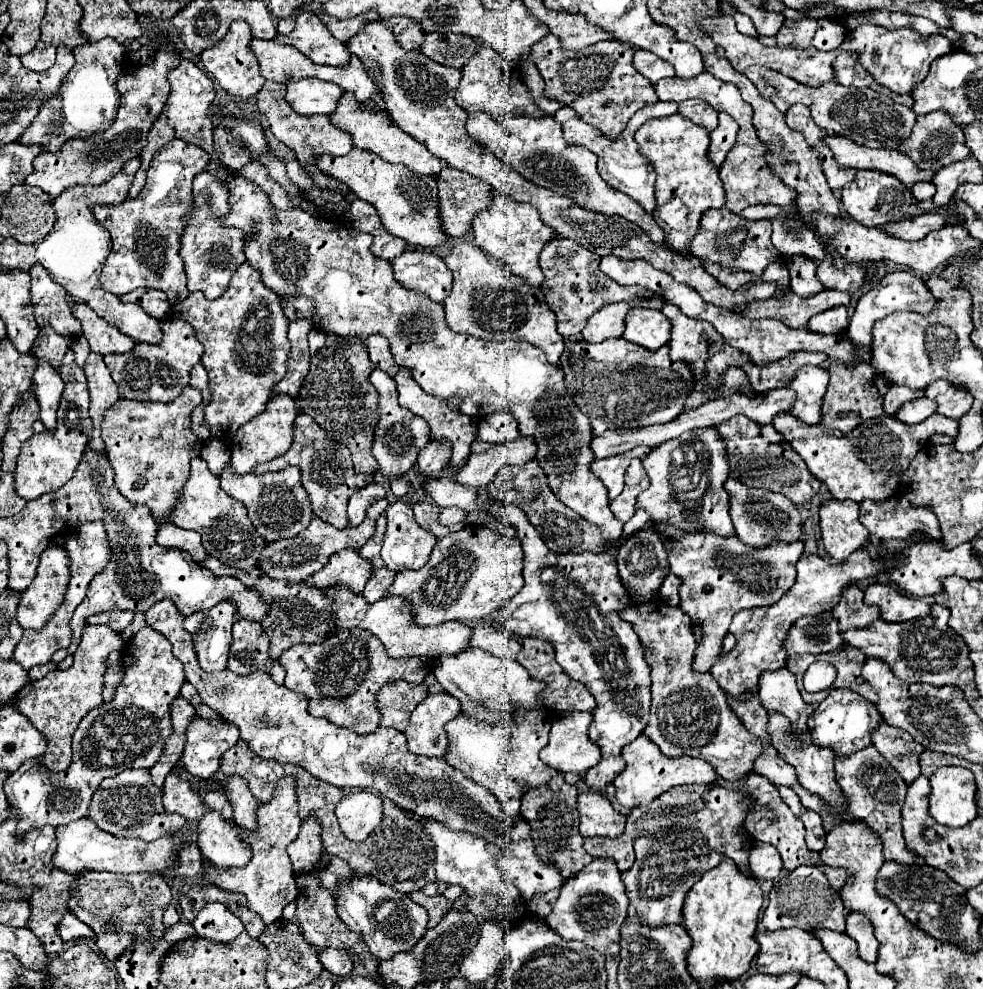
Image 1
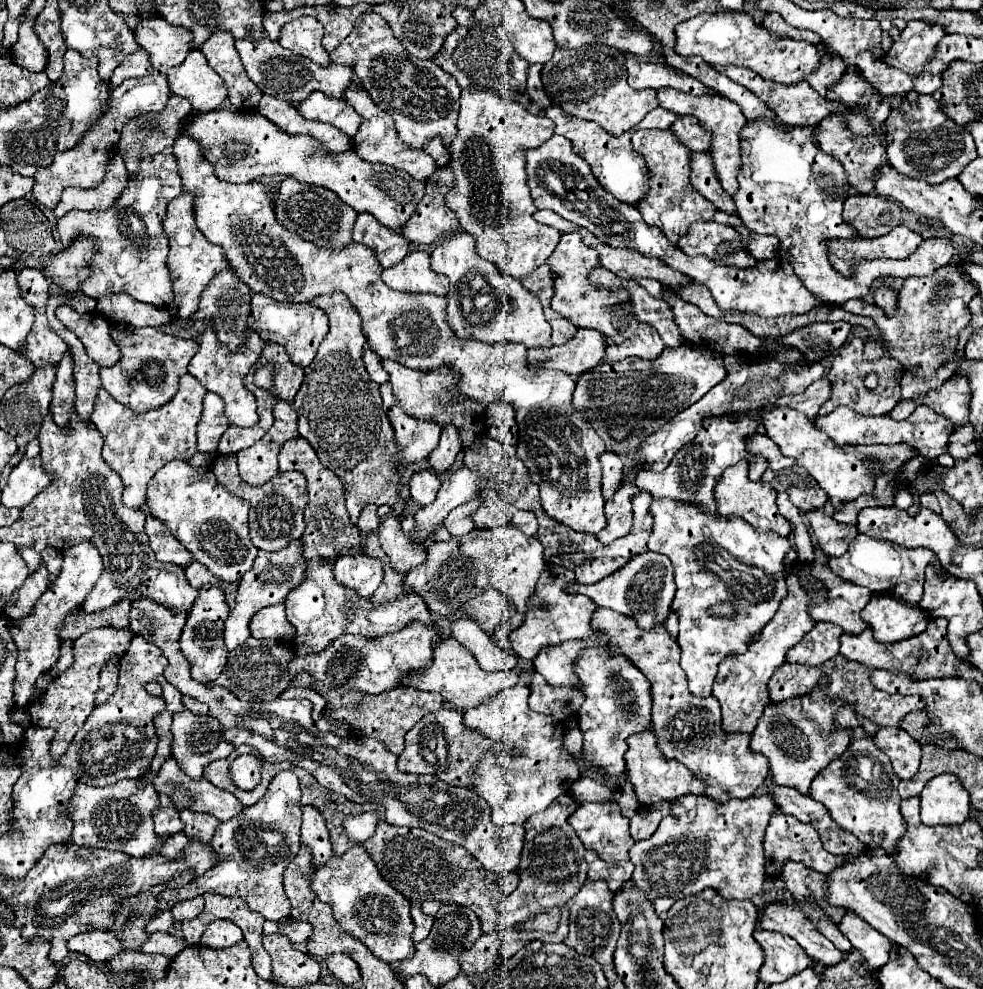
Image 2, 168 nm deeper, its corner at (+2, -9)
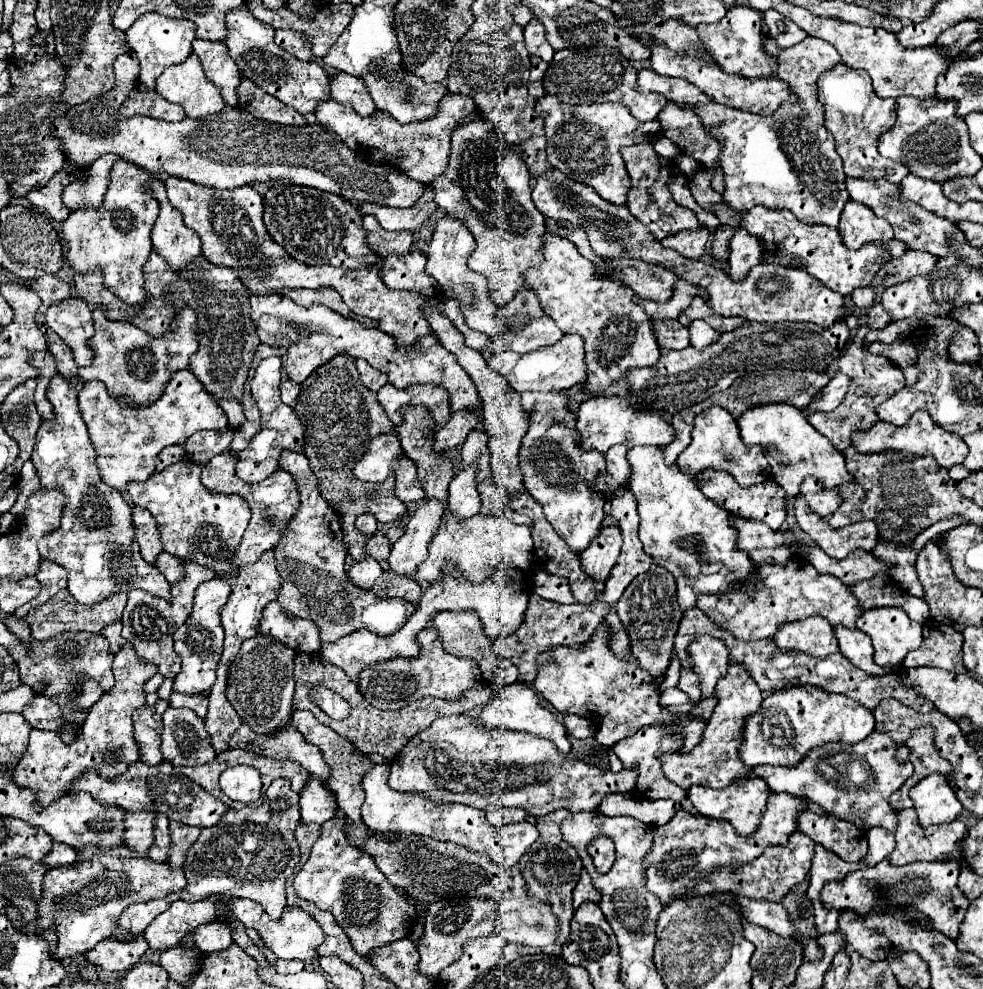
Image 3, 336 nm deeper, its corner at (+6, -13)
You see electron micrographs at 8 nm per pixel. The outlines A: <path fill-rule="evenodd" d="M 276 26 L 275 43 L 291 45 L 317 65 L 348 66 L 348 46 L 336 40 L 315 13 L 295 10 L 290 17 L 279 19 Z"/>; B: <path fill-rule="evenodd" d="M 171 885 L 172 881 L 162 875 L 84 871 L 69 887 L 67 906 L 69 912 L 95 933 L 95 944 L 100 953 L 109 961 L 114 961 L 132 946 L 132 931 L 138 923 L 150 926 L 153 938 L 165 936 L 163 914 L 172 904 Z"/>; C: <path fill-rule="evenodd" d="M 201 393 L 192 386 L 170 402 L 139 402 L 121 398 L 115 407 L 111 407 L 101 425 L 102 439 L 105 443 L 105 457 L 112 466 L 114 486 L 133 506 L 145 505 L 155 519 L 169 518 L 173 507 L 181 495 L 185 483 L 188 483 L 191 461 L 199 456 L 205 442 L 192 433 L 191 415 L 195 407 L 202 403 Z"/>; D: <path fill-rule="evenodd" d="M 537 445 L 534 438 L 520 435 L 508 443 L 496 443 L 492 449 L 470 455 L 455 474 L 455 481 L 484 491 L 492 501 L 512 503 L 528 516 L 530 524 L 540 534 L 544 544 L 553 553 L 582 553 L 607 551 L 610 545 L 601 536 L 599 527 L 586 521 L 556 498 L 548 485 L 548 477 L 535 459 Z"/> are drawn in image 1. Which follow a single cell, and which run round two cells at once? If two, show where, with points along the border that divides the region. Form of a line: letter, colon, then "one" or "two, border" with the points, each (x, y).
A: two, border (298, 12), (293, 28), (287, 34), (277, 34)
B: one
C: one
D: two, border (534, 458), (520, 466), (514, 464), (505, 465), (482, 489)

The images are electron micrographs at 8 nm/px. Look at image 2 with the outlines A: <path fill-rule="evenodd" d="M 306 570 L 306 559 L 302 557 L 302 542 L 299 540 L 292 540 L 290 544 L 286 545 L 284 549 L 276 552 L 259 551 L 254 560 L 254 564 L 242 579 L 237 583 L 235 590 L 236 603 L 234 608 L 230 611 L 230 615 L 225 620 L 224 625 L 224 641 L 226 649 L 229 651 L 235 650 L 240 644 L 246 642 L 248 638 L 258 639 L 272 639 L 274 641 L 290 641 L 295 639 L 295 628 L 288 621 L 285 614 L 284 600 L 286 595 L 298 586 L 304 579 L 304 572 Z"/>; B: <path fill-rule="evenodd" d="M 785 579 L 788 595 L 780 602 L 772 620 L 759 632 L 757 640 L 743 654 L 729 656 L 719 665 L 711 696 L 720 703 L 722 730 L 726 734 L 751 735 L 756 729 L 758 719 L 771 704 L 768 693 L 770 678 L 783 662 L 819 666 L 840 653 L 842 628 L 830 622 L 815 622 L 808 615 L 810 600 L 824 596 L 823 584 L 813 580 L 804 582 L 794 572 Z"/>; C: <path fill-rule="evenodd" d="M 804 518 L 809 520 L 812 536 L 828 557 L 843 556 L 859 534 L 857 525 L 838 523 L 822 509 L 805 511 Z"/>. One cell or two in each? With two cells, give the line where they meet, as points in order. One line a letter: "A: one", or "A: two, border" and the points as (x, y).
A: two, border (282, 604), (266, 605), (253, 615), (249, 621), (251, 636)
B: two, border (816, 622), (785, 653), (786, 660)
C: one

